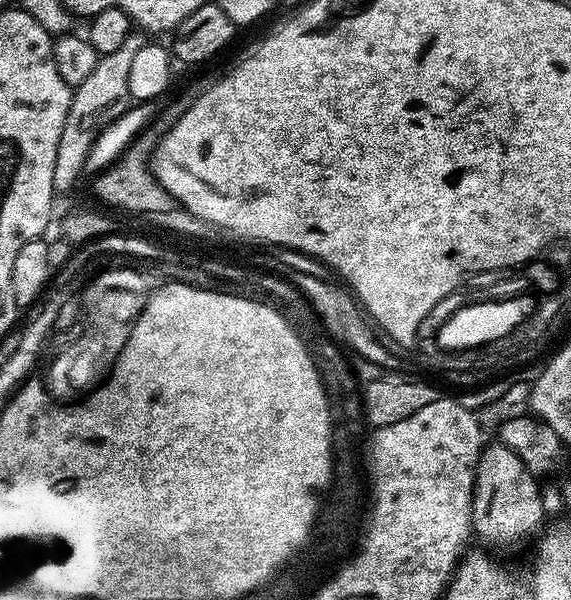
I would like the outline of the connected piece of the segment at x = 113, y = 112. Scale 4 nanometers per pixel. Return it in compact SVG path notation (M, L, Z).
M131 34L124 42L124 46L120 46L120 50L112 50L112 54L99 56L92 74L73 89L68 106L68 118L64 122L64 130L60 133L60 146L56 146L55 193L62 194L77 182L78 175L81 174L102 128L108 127L113 120L120 119L125 114L126 107L131 107L128 73L136 50L140 50L143 43L141 35Z

